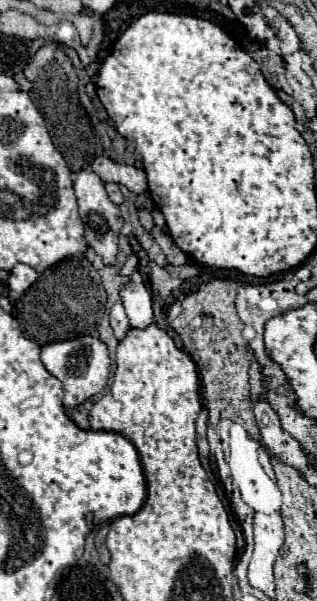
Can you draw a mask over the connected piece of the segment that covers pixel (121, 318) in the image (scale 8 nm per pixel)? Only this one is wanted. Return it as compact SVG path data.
M115 302L113 308L111 308L111 314L109 314L109 320L111 320L111 328L115 332L117 338L123 338L125 332L129 330L129 320L127 320L127 314L125 314L125 308L121 302Z

